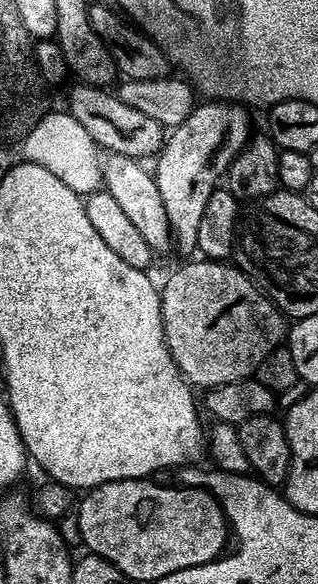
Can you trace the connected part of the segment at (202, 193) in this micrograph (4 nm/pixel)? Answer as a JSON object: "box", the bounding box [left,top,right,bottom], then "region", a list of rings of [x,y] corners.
{"box":[152,100,252,251],"region":[[[206,100],[203,103],[203,106],[202,103],[195,105],[184,124],[169,131],[156,155],[158,167],[152,170],[160,188],[160,200],[164,200],[164,212],[168,216],[173,241],[182,250],[193,251],[197,247],[200,220],[204,217],[208,196],[219,189],[234,158],[252,137],[250,118],[241,105],[225,100]]]}

